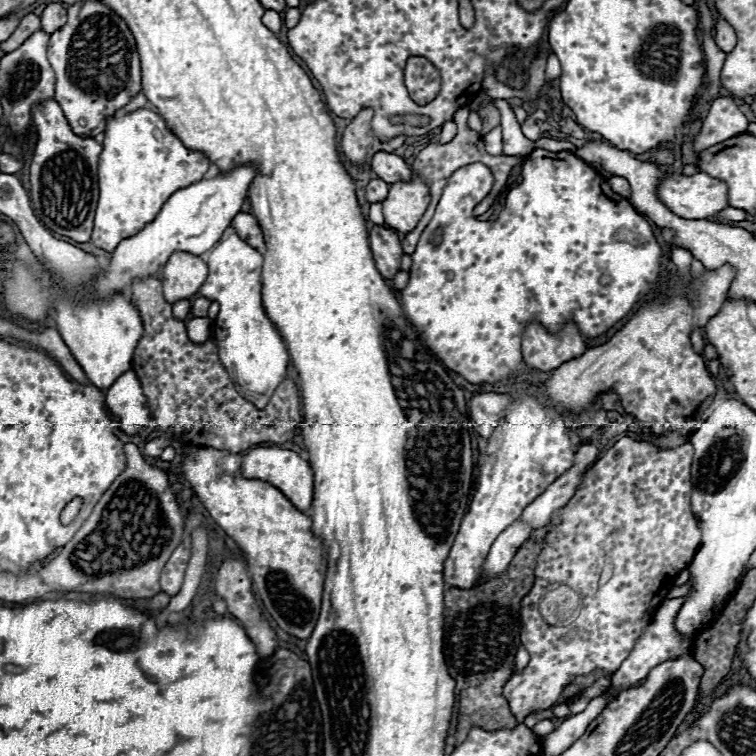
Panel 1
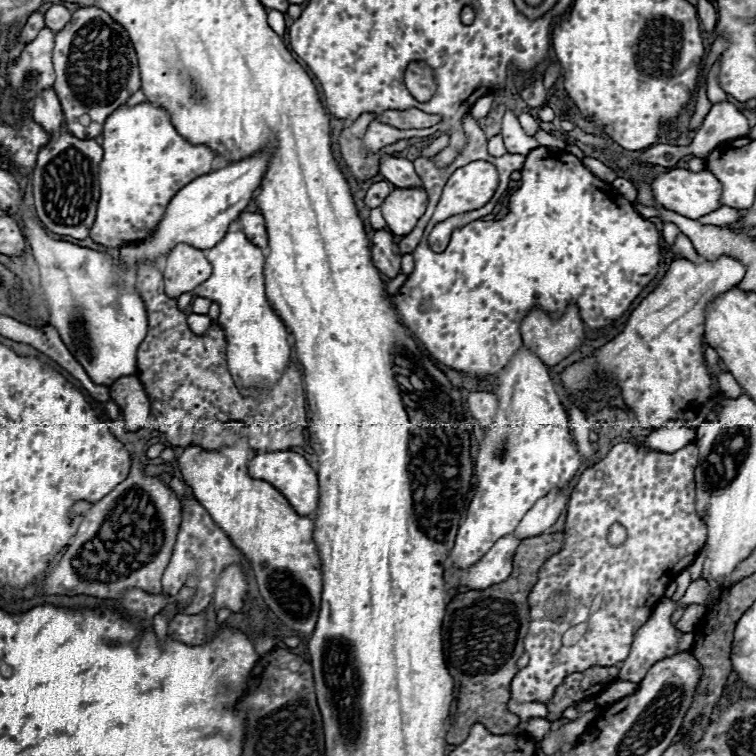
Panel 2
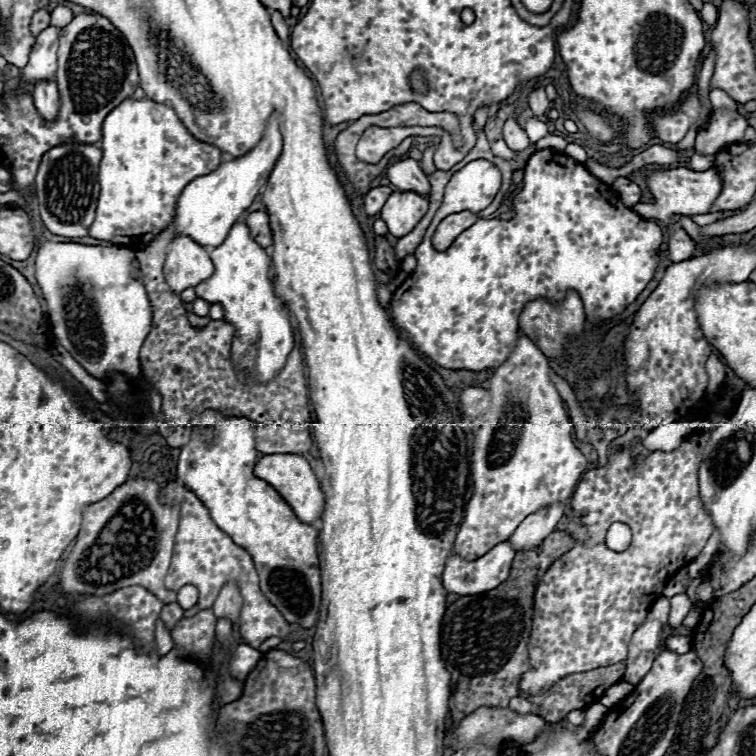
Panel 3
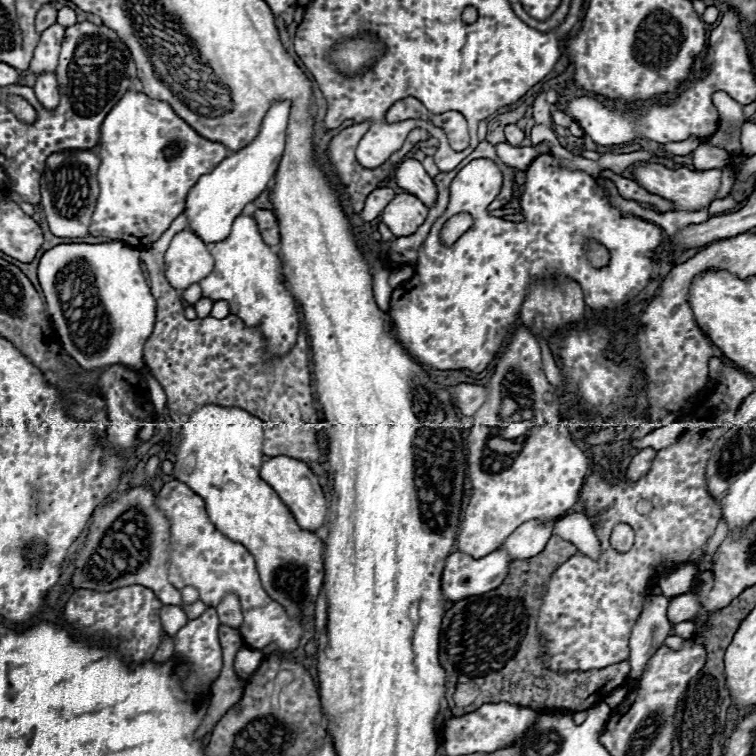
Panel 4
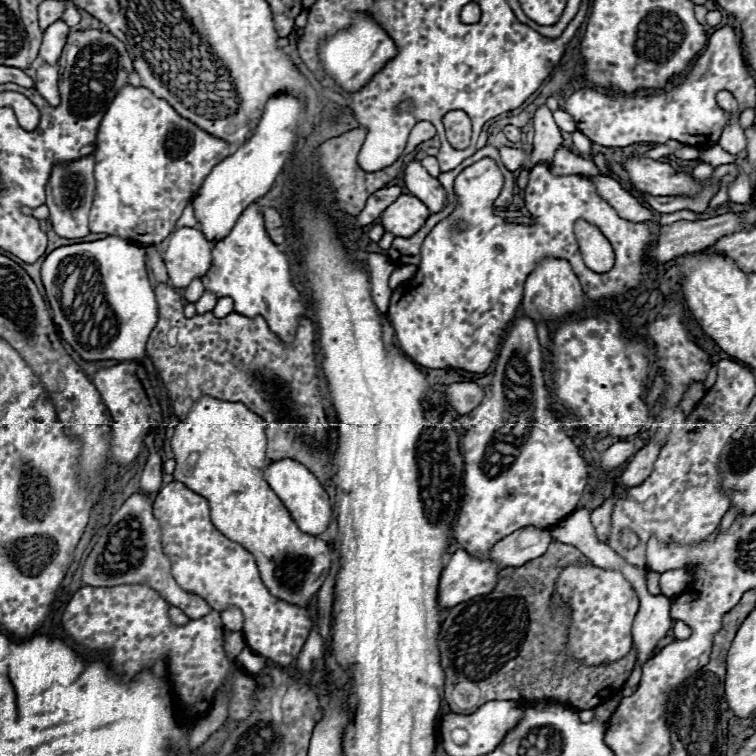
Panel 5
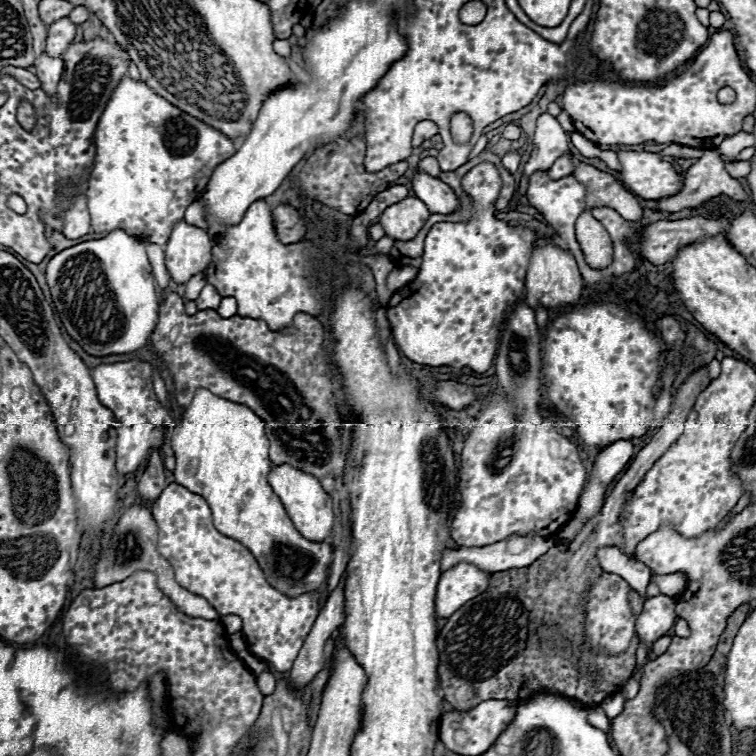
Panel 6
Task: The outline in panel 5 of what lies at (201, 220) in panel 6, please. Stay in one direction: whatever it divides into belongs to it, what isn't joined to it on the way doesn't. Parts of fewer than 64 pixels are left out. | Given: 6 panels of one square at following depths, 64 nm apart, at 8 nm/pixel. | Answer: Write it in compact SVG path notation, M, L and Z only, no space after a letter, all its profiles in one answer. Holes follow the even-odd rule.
M188 206L188 208L182 212L182 216L178 218L174 230L178 230L178 228L194 228L194 226L198 226L198 222L196 222L196 218L194 218L192 206Z

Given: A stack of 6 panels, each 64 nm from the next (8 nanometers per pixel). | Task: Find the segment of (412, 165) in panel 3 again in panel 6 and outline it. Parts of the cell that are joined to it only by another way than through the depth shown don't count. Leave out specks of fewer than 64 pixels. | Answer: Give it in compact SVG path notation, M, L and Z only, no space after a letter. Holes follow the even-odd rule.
M414 170L412 190L432 214L450 214L458 210L458 198L452 192L452 188L448 184L442 184L442 180L428 176L422 170Z

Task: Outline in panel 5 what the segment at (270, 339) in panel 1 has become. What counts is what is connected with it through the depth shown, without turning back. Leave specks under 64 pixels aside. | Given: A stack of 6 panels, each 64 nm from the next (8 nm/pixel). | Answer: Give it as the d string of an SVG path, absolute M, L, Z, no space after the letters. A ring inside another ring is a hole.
M252 204L242 212L232 232L214 244L212 258L212 268L200 278L204 288L218 298L232 298L234 312L246 318L262 316L268 322L270 332L274 332L282 344L292 344L294 328L298 326L298 318L308 310L308 304L302 292L296 290L294 276L290 274L288 260L292 260L292 254L280 252L268 238L260 206Z

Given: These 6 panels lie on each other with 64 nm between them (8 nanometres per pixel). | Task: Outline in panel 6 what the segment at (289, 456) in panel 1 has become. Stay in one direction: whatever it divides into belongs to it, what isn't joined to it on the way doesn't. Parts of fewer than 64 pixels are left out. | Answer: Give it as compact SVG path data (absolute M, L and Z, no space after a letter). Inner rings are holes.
M280 464L280 466L274 466L274 468L270 470L268 482L270 482L270 486L274 488L274 492L278 494L278 498L282 500L282 504L284 504L286 512L290 514L294 526L298 528L298 532L300 532L304 538L314 540L314 542L322 542L322 540L330 534L332 524L334 524L332 500L330 500L330 496L322 490L320 482L318 482L314 476L310 476L310 474L294 468L294 466L290 466L290 464Z

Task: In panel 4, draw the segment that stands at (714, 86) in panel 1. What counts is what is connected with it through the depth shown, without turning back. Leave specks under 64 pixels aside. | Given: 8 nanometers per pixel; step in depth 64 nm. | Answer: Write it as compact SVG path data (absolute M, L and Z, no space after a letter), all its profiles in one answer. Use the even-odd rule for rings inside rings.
M714 92L712 102L714 102L714 106L718 108L718 114L722 116L722 120L732 122L732 124L740 124L740 122L744 122L742 106L740 106L736 100L732 100L726 92Z

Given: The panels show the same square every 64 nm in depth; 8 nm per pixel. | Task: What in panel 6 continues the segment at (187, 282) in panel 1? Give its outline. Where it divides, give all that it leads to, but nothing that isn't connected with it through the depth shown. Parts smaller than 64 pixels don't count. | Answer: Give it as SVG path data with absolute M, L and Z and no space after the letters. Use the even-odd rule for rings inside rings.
M184 220L176 222L166 242L166 268L176 284L186 284L194 272L204 272L210 264L212 240L206 230L190 226Z

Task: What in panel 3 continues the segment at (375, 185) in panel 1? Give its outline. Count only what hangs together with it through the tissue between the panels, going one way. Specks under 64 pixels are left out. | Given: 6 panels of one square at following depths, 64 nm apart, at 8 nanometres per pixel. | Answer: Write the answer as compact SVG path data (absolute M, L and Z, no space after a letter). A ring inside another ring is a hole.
M376 186L376 188L372 188L372 190L366 194L366 198L364 198L366 214L368 214L368 216L378 214L390 194L392 194L392 188L390 188L390 186Z

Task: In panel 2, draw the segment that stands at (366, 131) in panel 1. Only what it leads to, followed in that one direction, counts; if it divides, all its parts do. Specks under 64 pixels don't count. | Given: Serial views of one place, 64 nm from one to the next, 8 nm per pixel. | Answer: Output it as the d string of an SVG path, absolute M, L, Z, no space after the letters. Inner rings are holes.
M364 112L360 114L354 124L350 128L344 128L340 138L338 138L338 144L340 144L340 152L342 152L342 158L346 162L346 166L350 168L350 172L358 178L358 180L366 180L366 178L372 178L378 174L378 160L380 156L384 154L394 154L394 152L400 152L408 146L408 140L398 140L396 144L390 144L374 154L368 154L364 150L364 132L368 128L368 124L372 122L372 112Z

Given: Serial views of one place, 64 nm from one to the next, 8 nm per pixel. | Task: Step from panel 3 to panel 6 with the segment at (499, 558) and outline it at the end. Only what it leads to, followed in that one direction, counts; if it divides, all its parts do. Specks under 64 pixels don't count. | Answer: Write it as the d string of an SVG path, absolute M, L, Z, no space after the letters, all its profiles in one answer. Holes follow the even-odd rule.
M458 562L450 570L442 572L436 590L436 616L448 618L462 604L488 590L490 572L480 570L474 564Z

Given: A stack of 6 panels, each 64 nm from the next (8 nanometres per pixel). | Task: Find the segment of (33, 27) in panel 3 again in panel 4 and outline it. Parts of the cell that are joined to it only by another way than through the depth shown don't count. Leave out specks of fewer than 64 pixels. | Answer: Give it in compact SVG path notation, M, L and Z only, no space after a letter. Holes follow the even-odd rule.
M44 4L40 10L38 10L38 14L36 14L36 22L34 22L34 26L36 26L36 32L42 32L42 30L46 30L50 24L54 24L56 22L56 8L52 6L52 4Z

